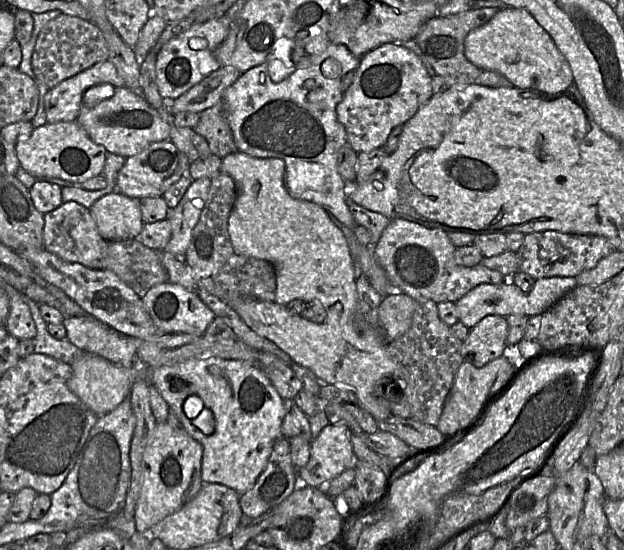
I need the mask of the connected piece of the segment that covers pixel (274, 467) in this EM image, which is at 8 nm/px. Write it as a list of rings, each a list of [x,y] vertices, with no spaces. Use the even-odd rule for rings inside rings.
[[[287,438],[279,439],[255,485],[239,495],[243,515],[256,519],[269,512],[299,488],[298,470],[292,464]]]

